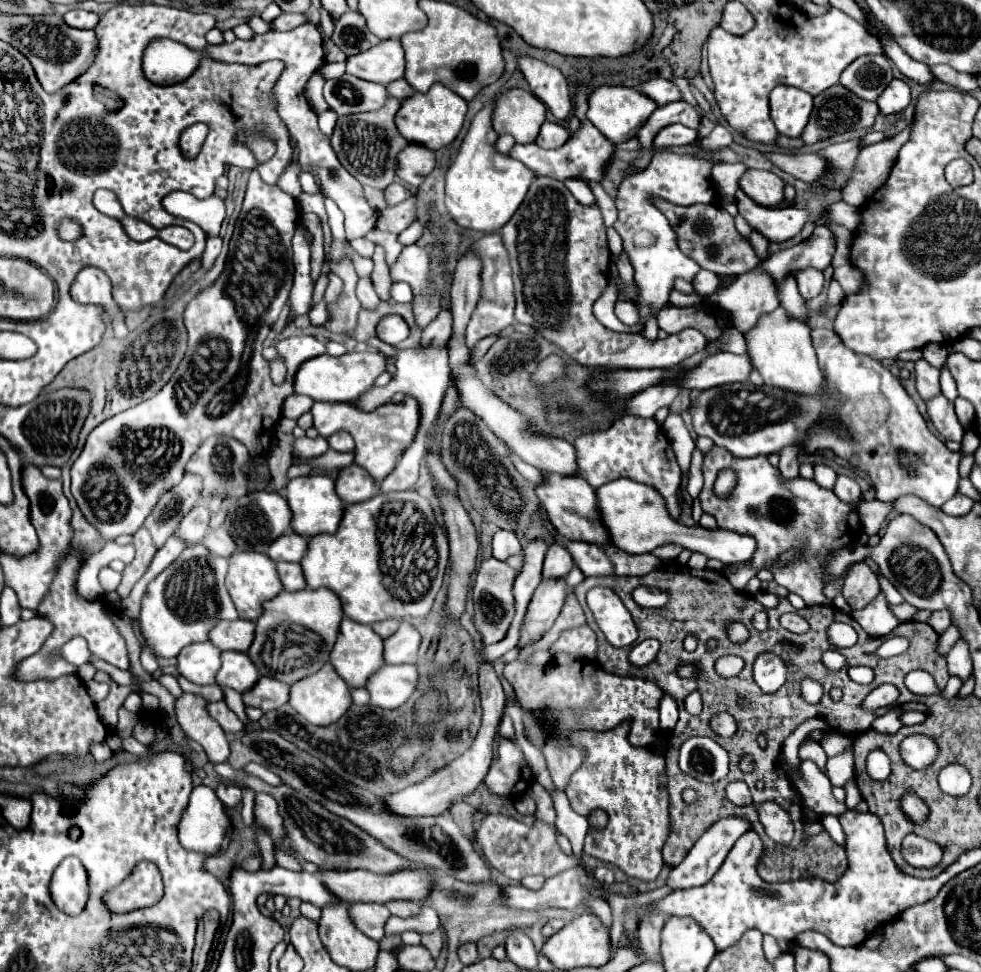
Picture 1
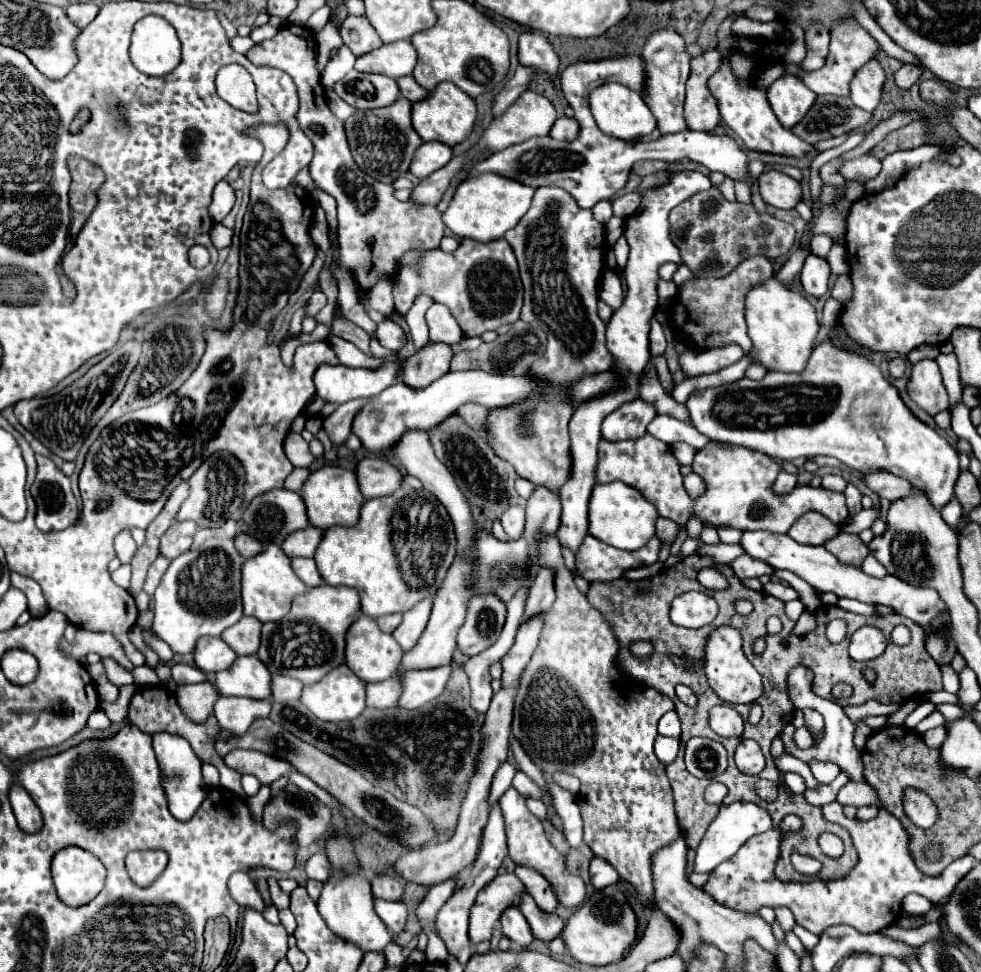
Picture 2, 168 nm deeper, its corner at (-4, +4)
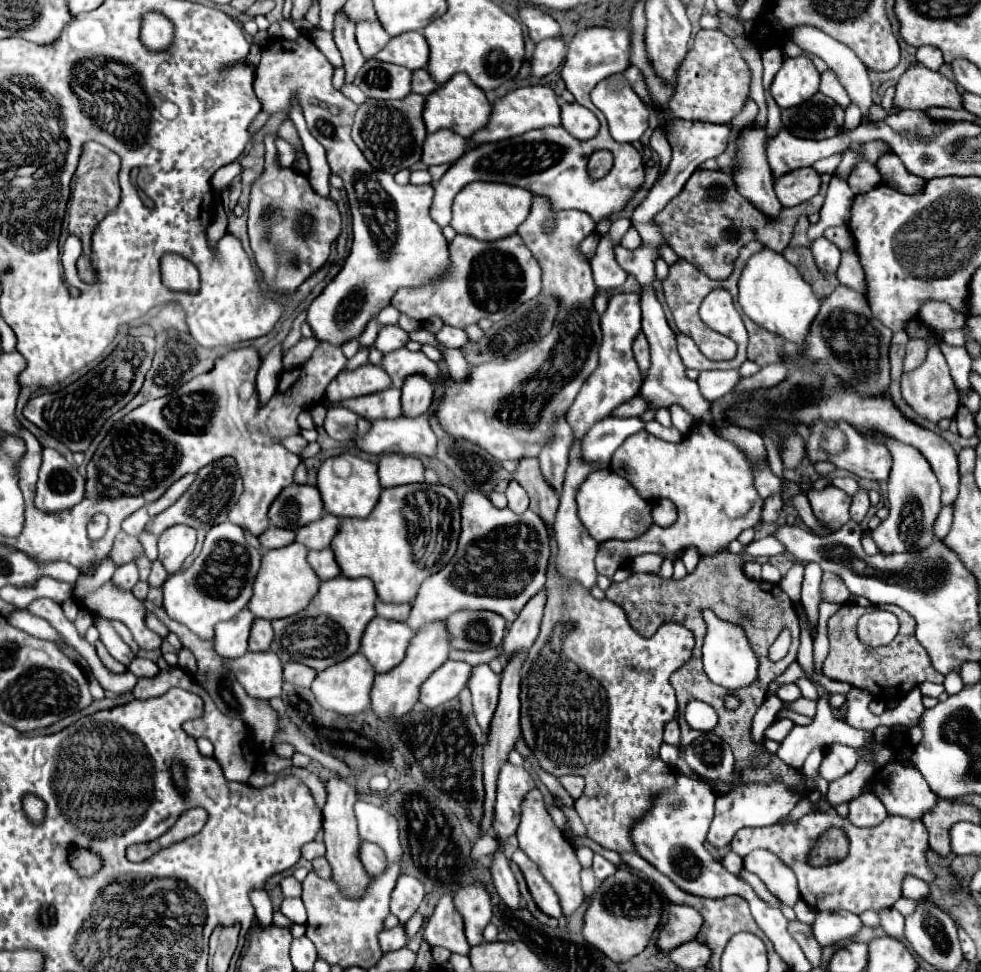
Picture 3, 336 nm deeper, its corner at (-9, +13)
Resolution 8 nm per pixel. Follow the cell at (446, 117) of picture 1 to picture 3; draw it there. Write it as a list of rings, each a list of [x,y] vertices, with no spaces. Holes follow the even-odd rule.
[[[456,73],[448,83],[440,85],[434,93],[426,97],[424,103],[424,123],[428,133],[438,129],[450,129],[462,137],[470,137],[474,131],[482,129],[490,117],[490,103],[480,87],[476,87],[466,73]]]

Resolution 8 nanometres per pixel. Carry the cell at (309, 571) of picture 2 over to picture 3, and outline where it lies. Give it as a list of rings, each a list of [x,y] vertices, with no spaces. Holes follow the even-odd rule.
[[[322,549],[322,551],[308,551],[308,563],[314,569],[314,573],[326,581],[336,575],[340,575],[340,567],[334,561],[332,549]]]

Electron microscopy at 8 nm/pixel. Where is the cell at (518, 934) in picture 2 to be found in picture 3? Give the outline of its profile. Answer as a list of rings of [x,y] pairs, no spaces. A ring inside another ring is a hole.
[[[502,851],[492,853],[492,879],[494,879],[494,887],[496,887],[502,903],[510,911],[518,911],[522,907],[518,883],[514,879],[514,873],[510,871],[508,859],[504,857]]]

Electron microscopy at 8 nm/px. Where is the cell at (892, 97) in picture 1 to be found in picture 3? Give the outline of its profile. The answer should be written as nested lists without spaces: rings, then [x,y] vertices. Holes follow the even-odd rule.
[[[918,47],[918,53],[916,53],[916,61],[922,63],[924,67],[932,69],[932,71],[938,71],[940,65],[944,63],[942,59],[942,53],[934,47]]]

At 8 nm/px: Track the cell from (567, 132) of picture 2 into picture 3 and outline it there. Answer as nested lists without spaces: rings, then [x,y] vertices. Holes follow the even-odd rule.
[[[562,103],[562,127],[578,139],[590,139],[598,133],[596,115],[580,103]]]

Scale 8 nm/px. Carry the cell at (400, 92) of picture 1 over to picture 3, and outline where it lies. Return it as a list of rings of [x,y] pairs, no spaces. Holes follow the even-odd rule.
[[[426,69],[412,71],[412,91],[414,91],[414,93],[430,95],[436,87],[438,87],[438,83],[428,75],[428,71],[426,71]]]

